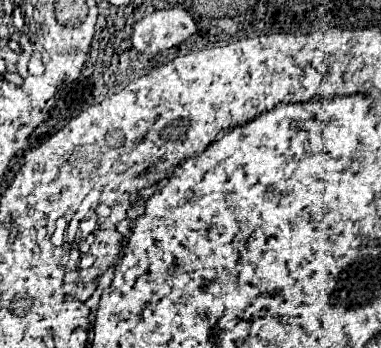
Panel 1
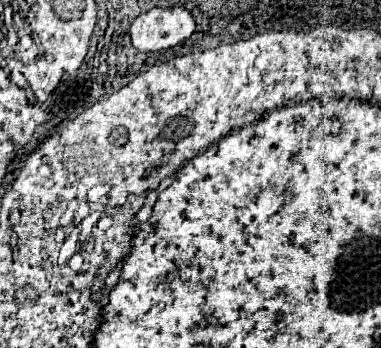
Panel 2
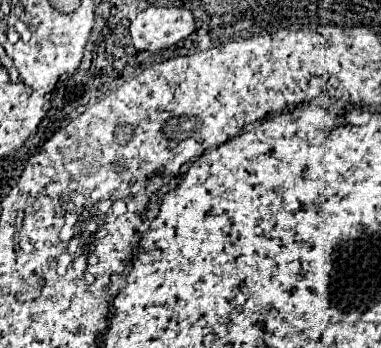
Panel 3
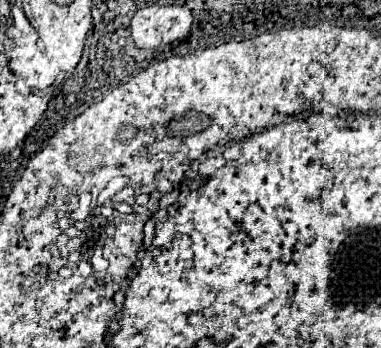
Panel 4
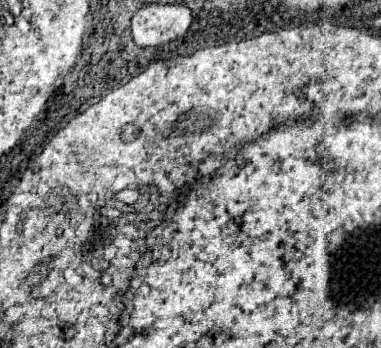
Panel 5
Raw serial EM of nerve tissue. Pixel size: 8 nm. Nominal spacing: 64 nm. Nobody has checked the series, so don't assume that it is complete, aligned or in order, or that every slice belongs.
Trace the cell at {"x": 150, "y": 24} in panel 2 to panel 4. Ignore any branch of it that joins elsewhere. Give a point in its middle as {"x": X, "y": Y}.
{"x": 155, "y": 27}

